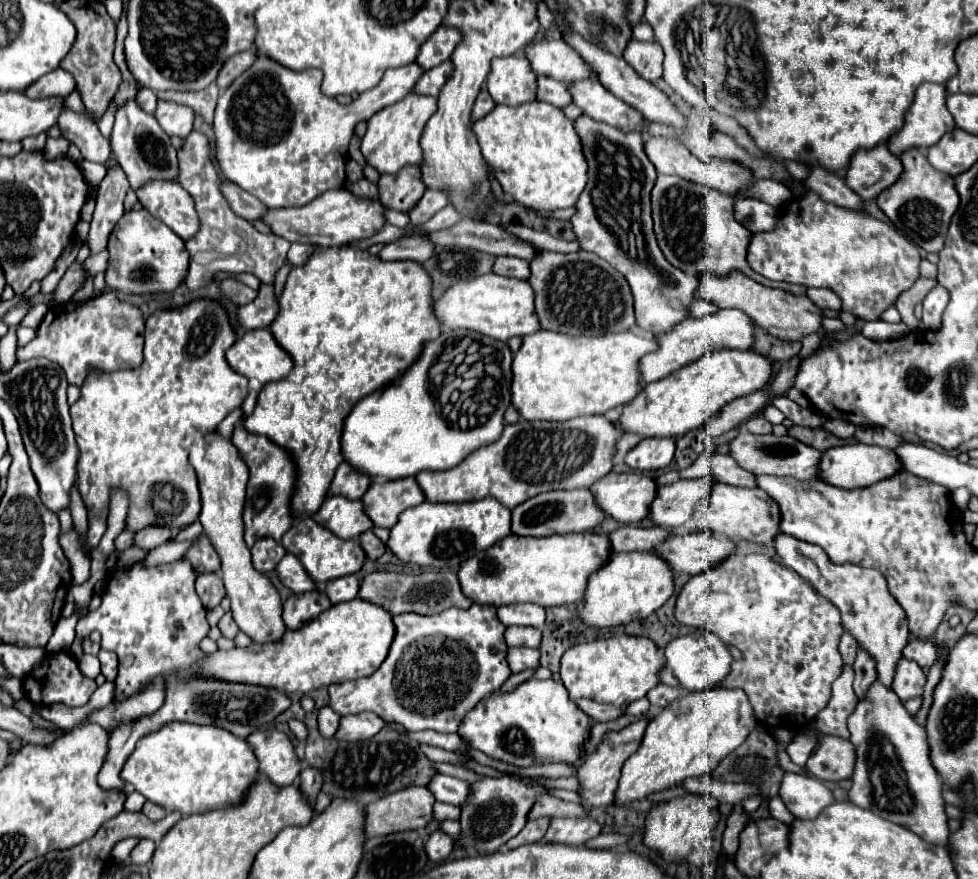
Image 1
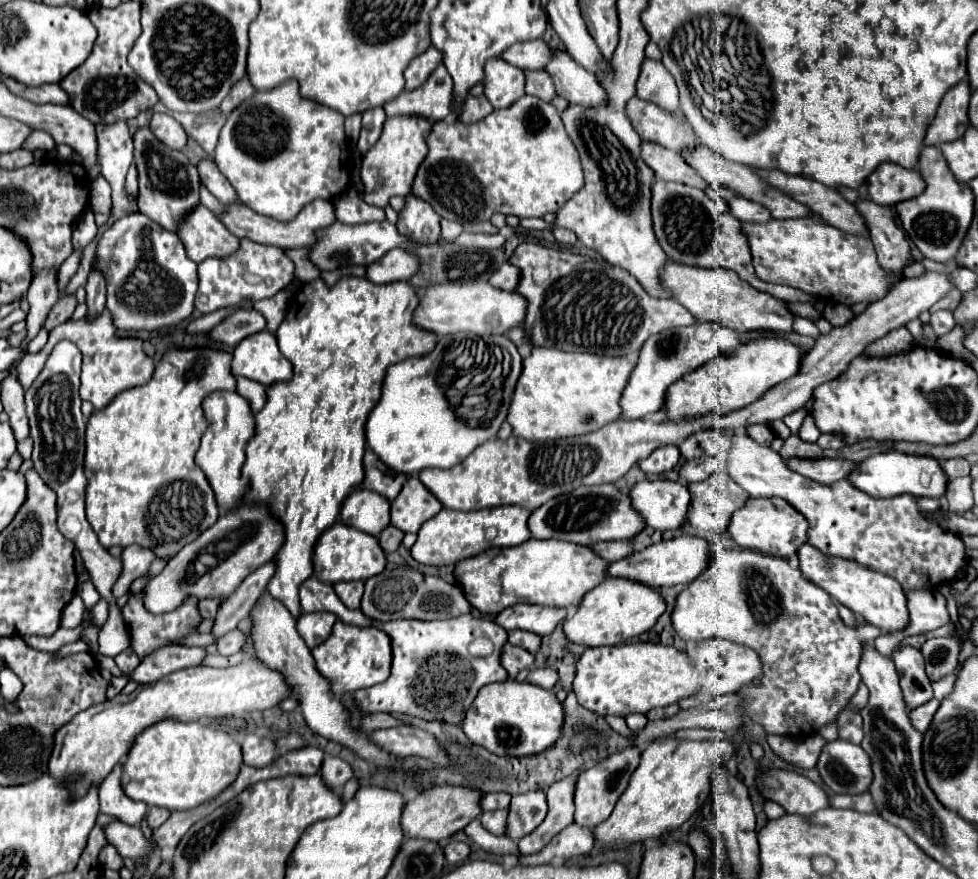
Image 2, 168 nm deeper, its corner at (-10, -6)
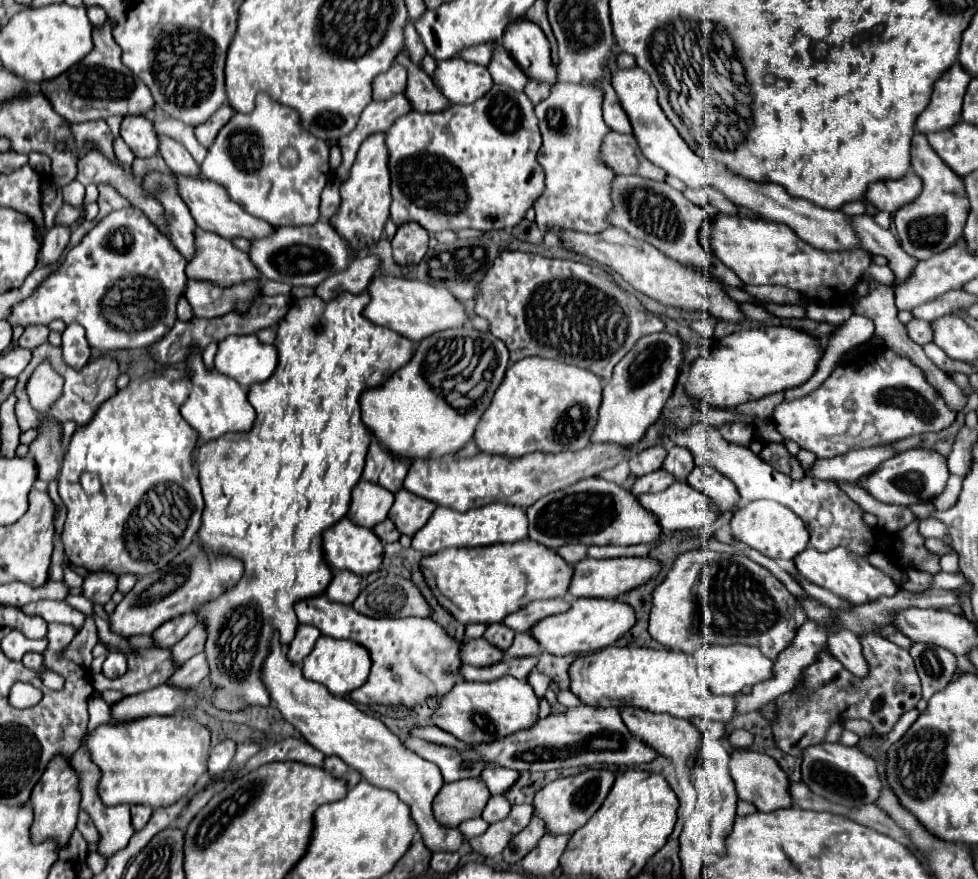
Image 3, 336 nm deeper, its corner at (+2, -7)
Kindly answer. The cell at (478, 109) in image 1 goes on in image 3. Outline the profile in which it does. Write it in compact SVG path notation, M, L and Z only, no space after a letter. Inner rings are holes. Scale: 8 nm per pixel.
M402 52L396 62L404 64L408 68L406 96L412 100L412 106L416 112L444 112L452 106L452 102L448 102L448 98L444 98L444 94L434 84L434 80L408 60L406 52Z

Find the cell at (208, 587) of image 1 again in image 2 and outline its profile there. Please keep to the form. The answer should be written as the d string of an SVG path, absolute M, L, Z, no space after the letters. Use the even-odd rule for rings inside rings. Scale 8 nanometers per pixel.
M202 599L198 603L198 611L200 611L202 619L214 619L218 607L220 607L220 601L218 599Z

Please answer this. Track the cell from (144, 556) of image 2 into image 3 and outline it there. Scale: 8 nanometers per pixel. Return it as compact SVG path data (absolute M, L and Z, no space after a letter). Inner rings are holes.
M98 570L98 572L90 572L84 578L84 596L92 602L100 602L106 604L110 600L110 596L116 592L118 586L118 578L108 572L108 570Z

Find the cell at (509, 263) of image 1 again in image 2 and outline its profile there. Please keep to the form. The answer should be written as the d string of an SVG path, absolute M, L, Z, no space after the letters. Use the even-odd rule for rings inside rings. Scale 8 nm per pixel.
M504 263L498 271L494 271L492 275L490 275L490 279L488 279L488 283L492 285L492 287L496 287L496 289L502 289L502 291L512 291L514 287L516 287L516 283L518 283L518 269L516 267L512 267L510 263Z

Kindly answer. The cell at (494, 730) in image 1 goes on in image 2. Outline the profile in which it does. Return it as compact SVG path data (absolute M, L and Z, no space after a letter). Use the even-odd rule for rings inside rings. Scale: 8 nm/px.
M508 679L502 683L486 685L478 691L476 701L464 715L462 729L474 745L480 745L490 753L520 757L548 749L560 737L562 721L564 709L556 701L554 691Z

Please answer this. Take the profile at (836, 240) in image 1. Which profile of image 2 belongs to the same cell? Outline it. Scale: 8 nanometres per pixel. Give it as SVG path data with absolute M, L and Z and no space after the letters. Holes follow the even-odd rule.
M770 219L768 223L742 223L742 233L748 239L752 265L756 275L766 283L796 287L808 295L842 303L874 303L882 299L902 277L888 275L876 261L876 251L870 239L844 233L824 219Z

